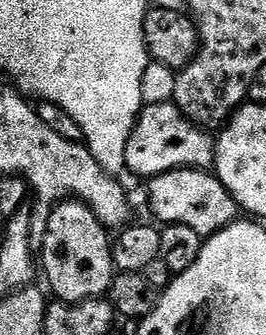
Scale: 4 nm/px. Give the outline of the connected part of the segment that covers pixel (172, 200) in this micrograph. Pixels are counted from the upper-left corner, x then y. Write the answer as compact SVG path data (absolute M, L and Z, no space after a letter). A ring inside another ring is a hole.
M173 169L159 177L149 178L146 197L150 200L153 220L163 226L192 227L205 239L239 220L240 210L232 195L218 182L213 172L205 169Z

